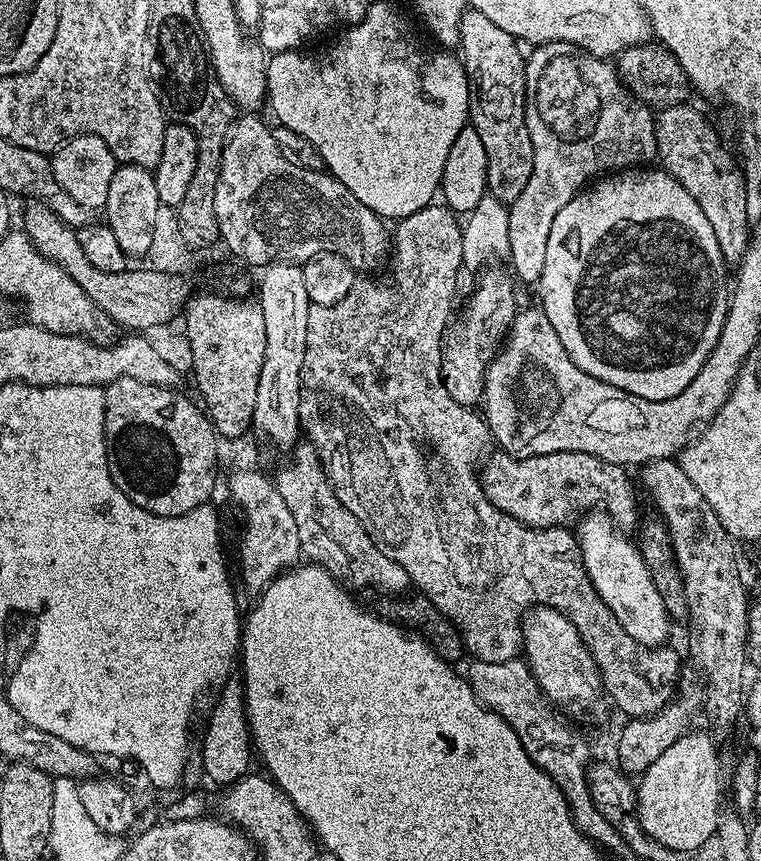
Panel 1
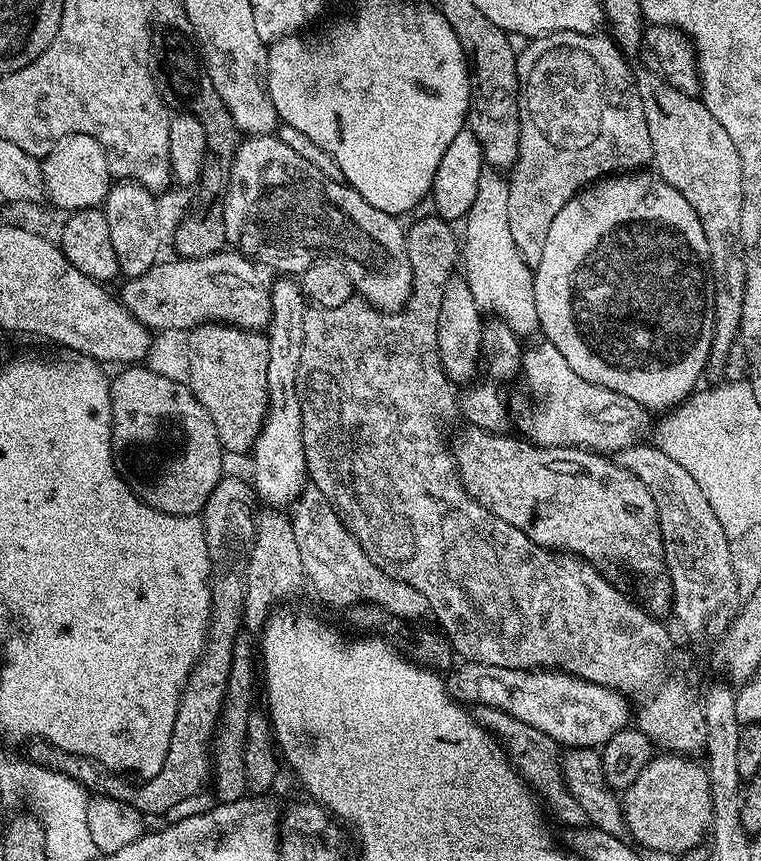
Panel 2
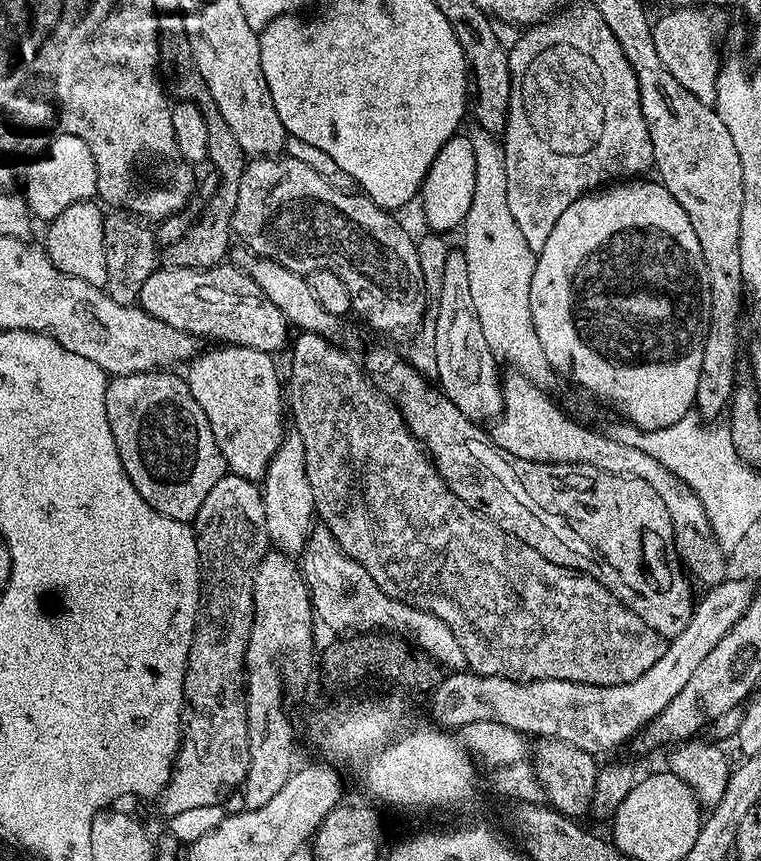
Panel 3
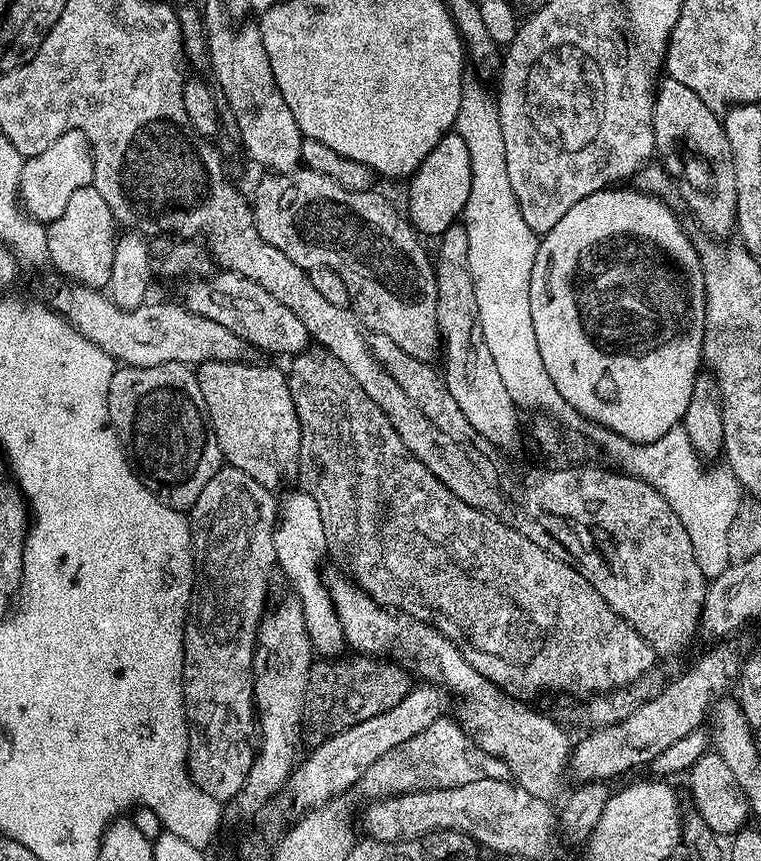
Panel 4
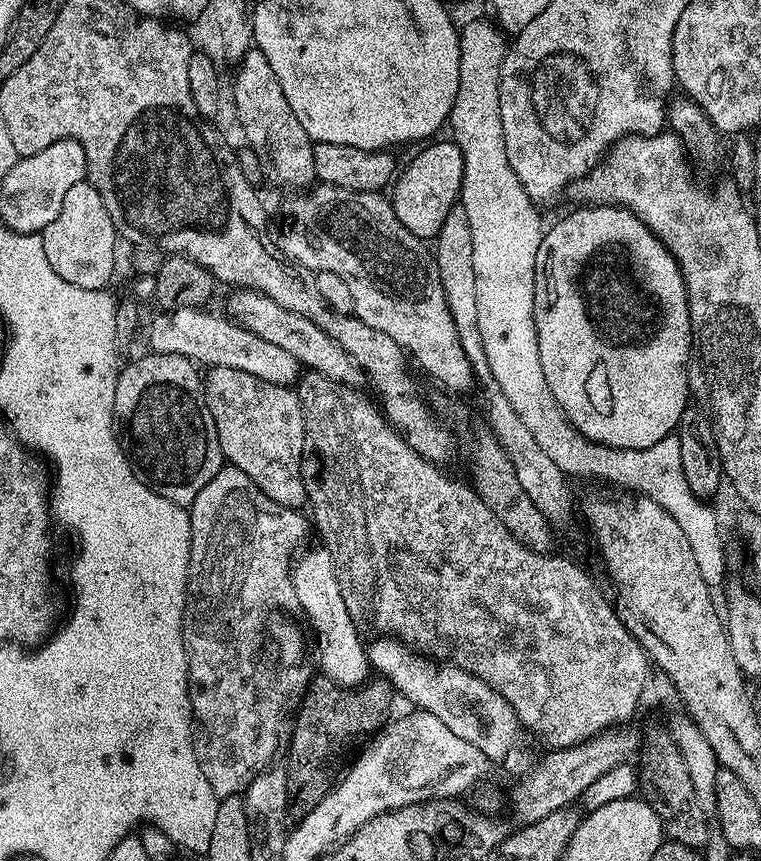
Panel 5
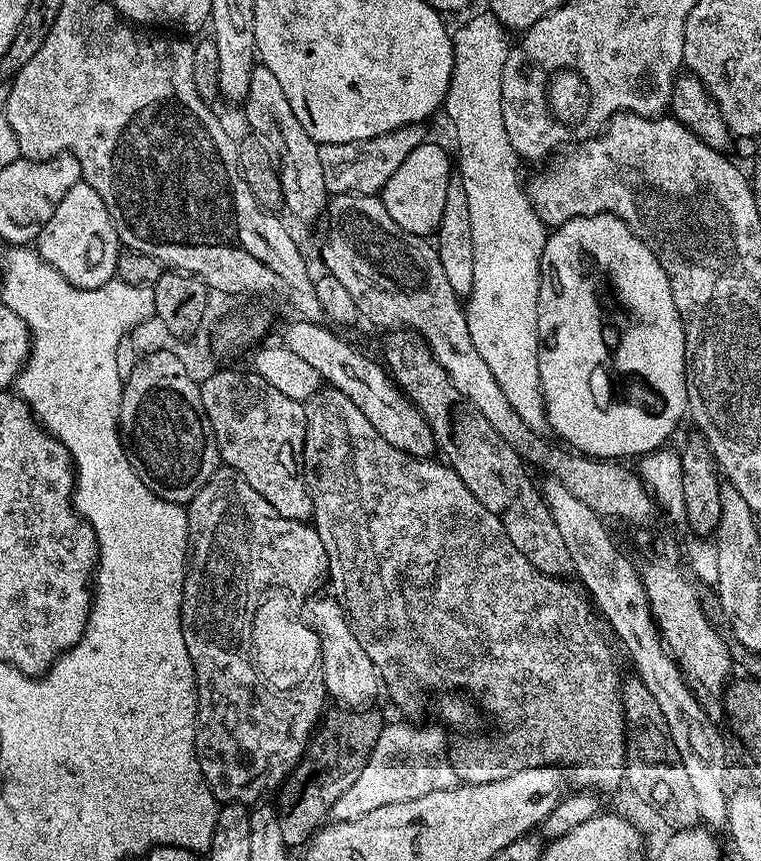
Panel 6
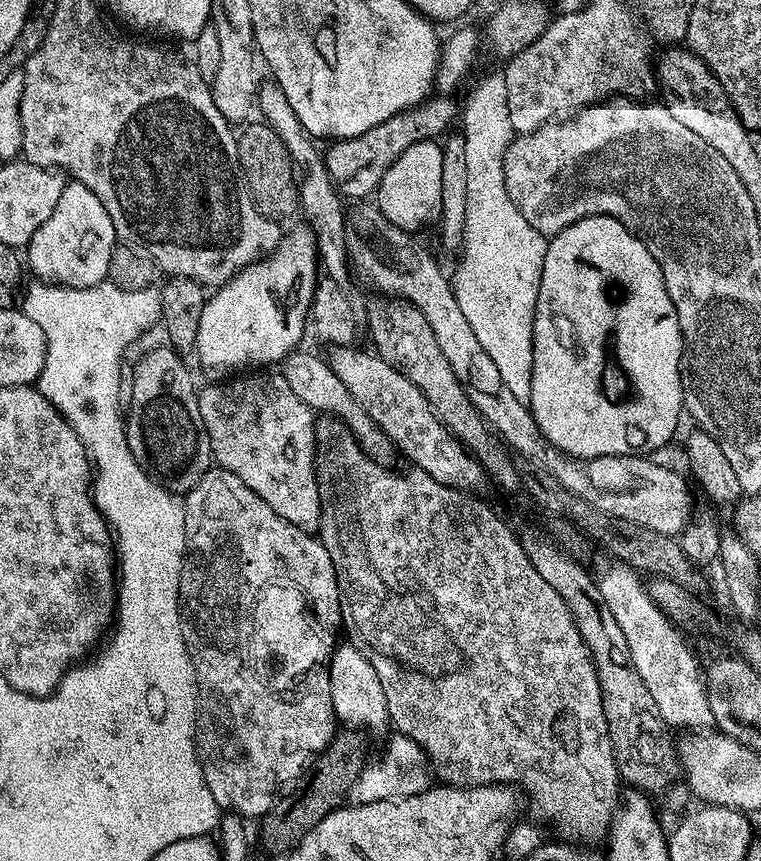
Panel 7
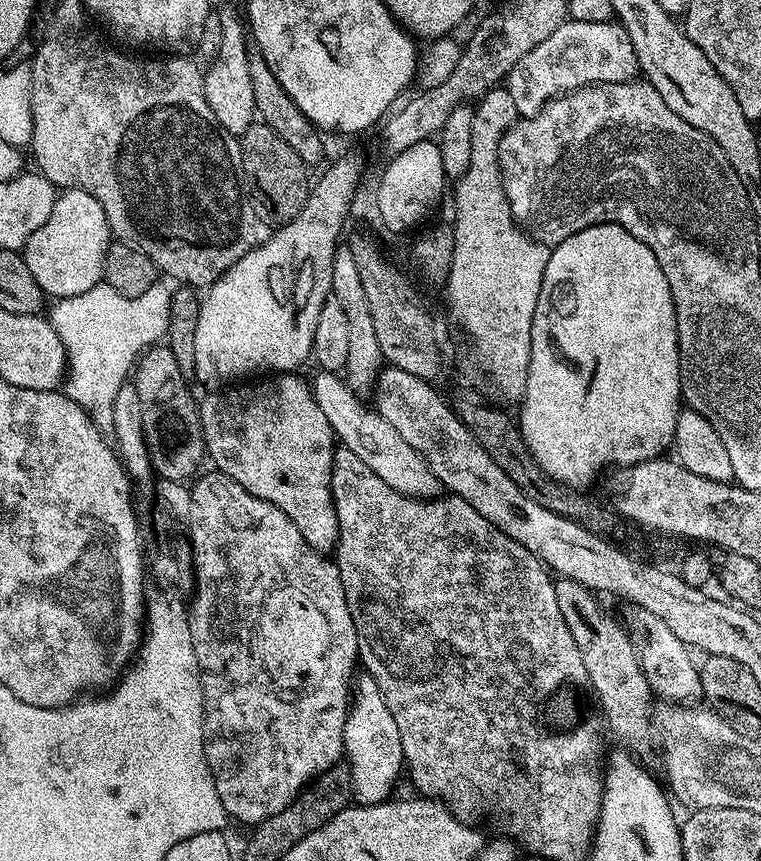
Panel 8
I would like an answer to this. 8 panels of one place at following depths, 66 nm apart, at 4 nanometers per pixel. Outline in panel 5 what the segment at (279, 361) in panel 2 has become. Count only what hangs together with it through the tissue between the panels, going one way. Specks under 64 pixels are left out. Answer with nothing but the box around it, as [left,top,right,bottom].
[292,546,370,688]

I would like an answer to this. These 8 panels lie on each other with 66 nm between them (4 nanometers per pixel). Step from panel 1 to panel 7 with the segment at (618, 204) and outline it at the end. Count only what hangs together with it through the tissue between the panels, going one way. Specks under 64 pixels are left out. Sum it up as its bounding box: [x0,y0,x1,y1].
[527,216,685,460]

